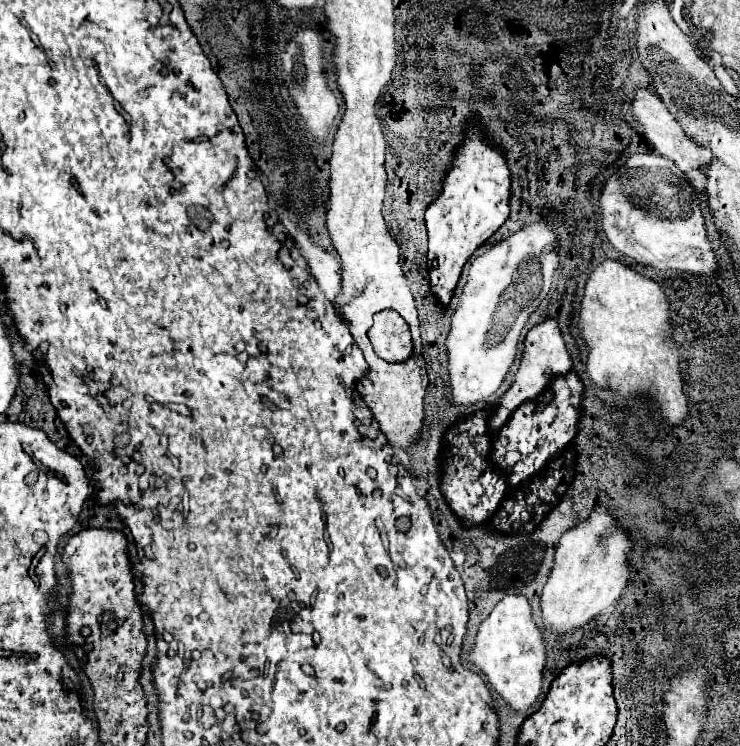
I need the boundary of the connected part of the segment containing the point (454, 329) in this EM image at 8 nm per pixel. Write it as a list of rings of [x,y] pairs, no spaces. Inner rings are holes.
[[[535,222],[507,240],[493,246],[489,252],[483,252],[471,262],[467,284],[461,288],[459,302],[451,314],[451,330],[445,340],[445,354],[447,354],[447,372],[449,372],[449,406],[475,406],[479,402],[485,402],[503,382],[505,374],[509,372],[509,366],[515,360],[517,354],[517,340],[521,336],[521,330],[527,322],[527,318],[533,314],[533,310],[541,304],[541,300],[547,296],[551,282],[553,282],[553,270],[557,268],[557,236],[545,222]]]

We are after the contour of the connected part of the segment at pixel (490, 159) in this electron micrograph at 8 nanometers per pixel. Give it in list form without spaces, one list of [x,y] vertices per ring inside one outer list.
[[[471,124],[467,128],[465,144],[455,152],[453,170],[445,176],[443,192],[425,212],[429,238],[427,274],[437,304],[441,306],[449,304],[463,264],[507,220],[509,188],[511,172],[505,164],[503,154],[495,148],[489,148],[483,142],[483,132],[475,124]]]

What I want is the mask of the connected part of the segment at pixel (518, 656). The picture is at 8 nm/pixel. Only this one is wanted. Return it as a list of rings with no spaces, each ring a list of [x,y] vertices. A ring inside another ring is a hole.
[[[505,596],[495,604],[491,614],[479,624],[467,660],[485,674],[489,688],[509,706],[509,710],[525,712],[537,700],[545,668],[545,646],[541,628],[533,622],[531,606],[525,596]]]

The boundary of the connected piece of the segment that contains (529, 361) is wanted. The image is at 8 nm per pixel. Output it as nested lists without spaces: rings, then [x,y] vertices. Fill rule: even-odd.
[[[545,318],[541,324],[537,324],[535,328],[531,328],[523,340],[523,354],[521,354],[521,364],[519,370],[511,382],[511,386],[507,388],[507,392],[499,398],[497,406],[493,408],[493,414],[489,418],[489,432],[499,430],[499,426],[503,426],[503,422],[507,422],[511,418],[511,414],[525,402],[529,400],[537,400],[541,394],[545,394],[551,386],[551,380],[555,376],[567,374],[571,370],[571,358],[569,352],[565,348],[565,342],[561,338],[561,332],[557,328],[557,322],[551,318]]]

